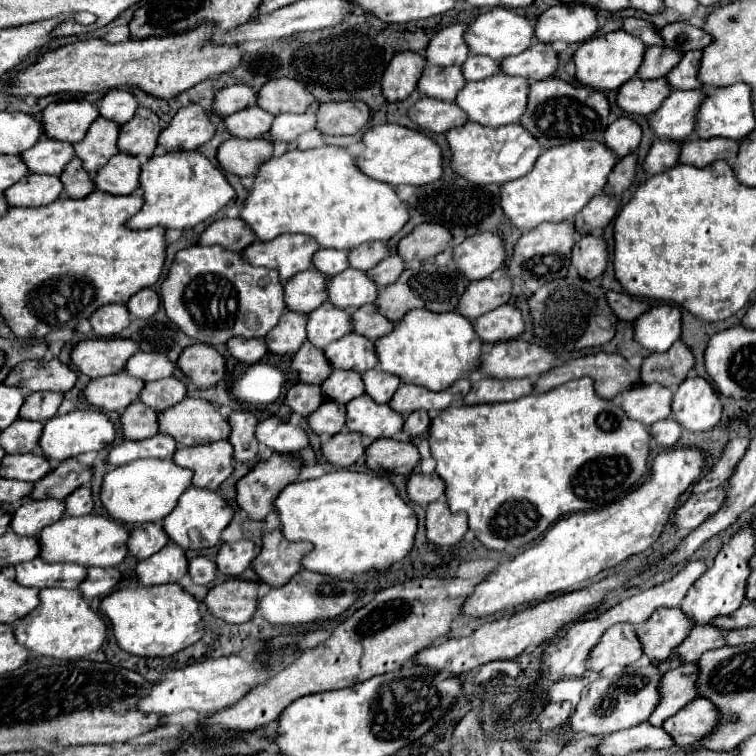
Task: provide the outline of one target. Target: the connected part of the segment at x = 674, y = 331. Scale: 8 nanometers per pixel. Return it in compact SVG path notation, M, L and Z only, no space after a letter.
M671 303L653 305L643 317L635 319L633 327L635 327L635 341L641 347L649 349L651 353L655 353L655 351L663 353L681 337L681 309L677 305L671 305Z

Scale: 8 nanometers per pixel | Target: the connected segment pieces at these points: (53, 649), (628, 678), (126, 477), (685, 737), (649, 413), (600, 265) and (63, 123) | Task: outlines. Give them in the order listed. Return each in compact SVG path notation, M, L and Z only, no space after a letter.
M51 587L41 591L41 605L15 623L15 637L31 653L57 657L57 659L81 659L93 651L99 651L107 639L107 623L103 617L91 609L89 599L79 591L69 591L61 587Z
M657 665L639 667L631 673L621 673L607 679L595 679L589 683L583 693L581 701L571 717L571 731L585 733L585 735L607 735L621 729L631 729L649 719L659 695L655 695L655 683L659 681Z
M137 459L117 469L111 469L101 487L101 503L107 513L127 525L141 525L141 523L155 523L165 519L177 505L181 493L191 487L193 471L179 467L173 459Z
M693 699L687 707L679 709L673 717L663 723L673 743L679 747L691 747L695 739L703 739L711 727L715 727L715 707L707 699Z
M659 383L651 385L637 385L633 389L623 391L623 411L631 415L631 419L641 421L643 425L653 425L661 419L667 419L671 415L671 399L673 389L663 387Z
M601 233L581 235L573 247L571 263L577 267L583 279L597 279L603 275L609 263L609 247Z
M87 99L51 103L43 111L43 125L49 139L63 139L77 143L85 137L91 123L99 117L97 105Z

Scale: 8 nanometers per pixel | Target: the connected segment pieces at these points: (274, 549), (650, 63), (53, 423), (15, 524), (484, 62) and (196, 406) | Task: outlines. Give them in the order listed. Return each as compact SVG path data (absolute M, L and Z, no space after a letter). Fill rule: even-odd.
M275 529L263 535L263 547L251 567L263 583L281 587L303 569L301 559L311 549L311 543L287 541L281 529Z
M647 47L647 55L643 59L643 67L639 67L641 79L657 79L665 77L683 55L669 47Z
M77 409L77 411L69 411L65 415L57 415L57 417L49 419L45 423L39 445L49 459L63 461L67 457L77 457L77 455L87 453L87 451L101 451L101 449L105 449L107 445L113 443L115 435L117 435L117 427L103 411L99 411L99 409ZM57 451L67 451L67 453L73 453L73 455L57 453Z
M27 499L13 515L11 529L17 535L39 535L39 531L65 515L65 501L59 499Z
M469 55L467 63L463 63L463 75L467 81L479 81L479 79L487 79L495 73L501 71L499 61L487 57L487 55Z
M187 397L161 413L159 429L183 447L205 445L231 435L229 419L219 413L219 407L199 397Z

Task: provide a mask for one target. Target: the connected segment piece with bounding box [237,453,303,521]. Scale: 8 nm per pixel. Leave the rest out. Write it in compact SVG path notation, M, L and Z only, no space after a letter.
M273 453L269 459L259 461L239 483L237 483L237 503L241 509L247 511L249 519L263 521L269 513L275 513L275 499L277 495L289 485L297 481L297 475L301 473L303 461L299 455L281 455Z

